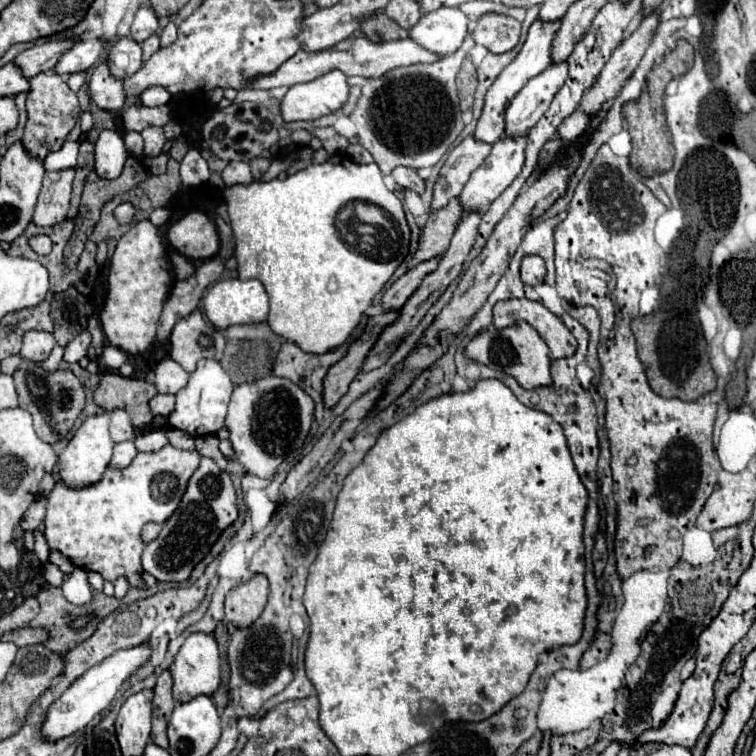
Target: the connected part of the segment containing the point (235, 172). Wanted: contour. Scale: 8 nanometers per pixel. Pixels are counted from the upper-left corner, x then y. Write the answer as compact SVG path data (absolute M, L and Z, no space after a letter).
M231 161L223 169L221 177L223 177L223 181L225 181L227 187L231 187L231 185L249 185L253 181L251 169L249 169L247 161Z

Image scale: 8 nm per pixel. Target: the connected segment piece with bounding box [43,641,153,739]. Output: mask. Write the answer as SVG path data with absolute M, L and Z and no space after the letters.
M147 641L133 645L131 649L119 649L111 657L107 657L103 663L91 667L87 673L83 673L51 707L47 713L47 719L43 723L43 735L47 739L63 739L67 735L73 735L75 731L85 729L95 715L99 715L103 709L109 707L109 703L115 699L121 685L135 675L149 659L151 659L151 647Z

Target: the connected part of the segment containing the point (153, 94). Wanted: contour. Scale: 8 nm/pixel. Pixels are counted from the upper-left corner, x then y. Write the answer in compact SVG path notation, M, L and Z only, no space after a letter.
M151 87L141 93L141 103L145 107L161 107L161 105L167 105L169 99L171 99L171 95L163 87Z

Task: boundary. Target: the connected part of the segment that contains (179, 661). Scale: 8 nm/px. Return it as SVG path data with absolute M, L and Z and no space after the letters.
M191 633L183 643L183 647L179 649L169 671L173 675L173 697L177 703L187 703L199 695L213 695L221 683L219 651L217 651L215 637L205 633Z

